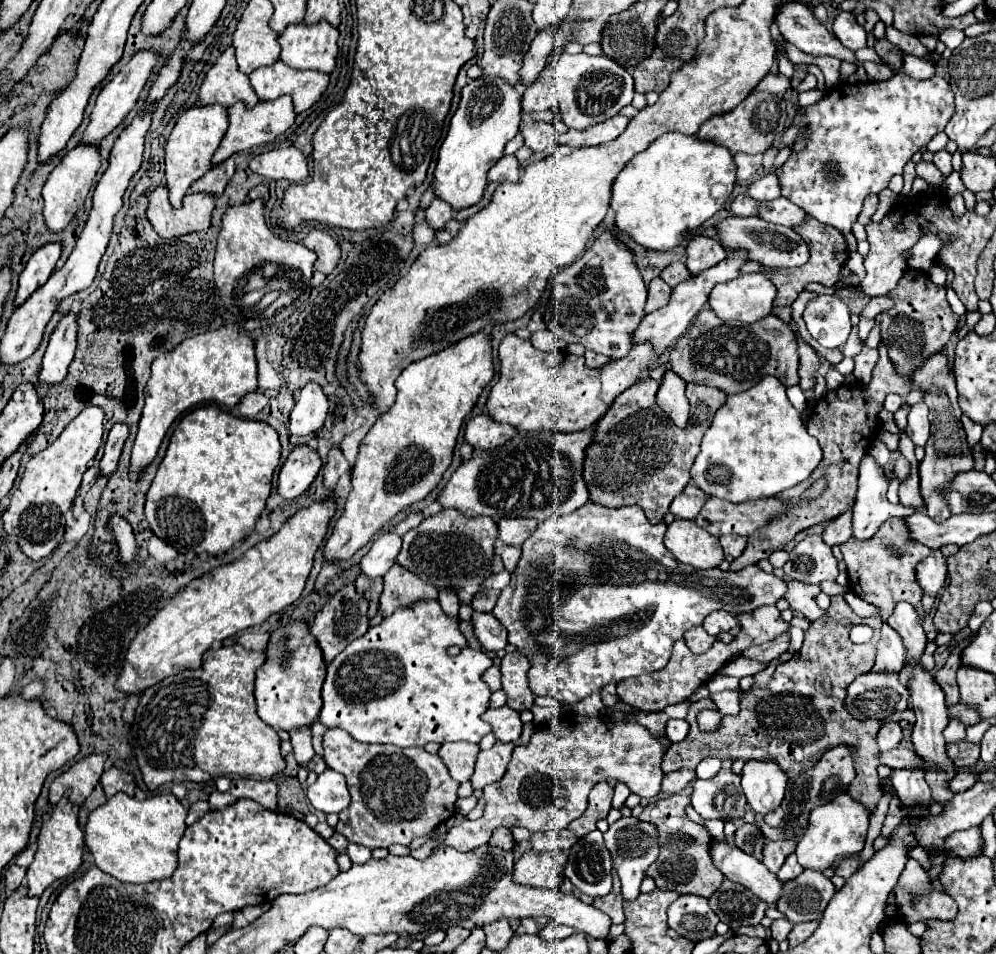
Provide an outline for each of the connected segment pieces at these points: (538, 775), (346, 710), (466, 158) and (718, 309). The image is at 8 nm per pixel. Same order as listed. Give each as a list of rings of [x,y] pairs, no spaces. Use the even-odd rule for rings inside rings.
[[[572,715],[566,719],[552,718],[545,726],[540,727],[528,745],[518,745],[514,749],[512,761],[508,765],[506,775],[484,787],[484,815],[478,821],[464,821],[448,831],[444,845],[450,845],[460,851],[474,851],[486,845],[496,827],[526,827],[528,831],[560,831],[568,827],[570,821],[578,819],[588,803],[588,793],[598,781],[622,781],[628,789],[640,797],[654,797],[660,793],[662,781],[662,763],[664,757],[664,741],[656,737],[650,729],[636,721],[616,721],[608,715],[588,717],[588,715]]]
[[[420,601],[370,627],[366,635],[354,639],[328,665],[322,687],[324,705],[320,711],[320,721],[326,727],[348,731],[362,743],[392,743],[398,747],[422,747],[430,741],[480,743],[480,739],[490,733],[488,723],[480,719],[488,709],[490,699],[490,689],[482,681],[482,673],[490,665],[492,659],[484,651],[476,651],[466,643],[466,637],[458,631],[458,621],[450,619],[438,601]],[[450,645],[460,647],[456,657],[446,653]]]
[[[480,77],[468,81],[462,89],[462,99],[450,129],[438,153],[434,171],[434,191],[440,199],[448,201],[456,211],[480,201],[486,189],[488,169],[504,157],[504,147],[516,137],[522,119],[522,93],[502,77]]]
[[[766,273],[740,275],[738,279],[718,283],[710,293],[710,307],[724,319],[738,319],[742,323],[756,323],[772,311],[776,285]]]

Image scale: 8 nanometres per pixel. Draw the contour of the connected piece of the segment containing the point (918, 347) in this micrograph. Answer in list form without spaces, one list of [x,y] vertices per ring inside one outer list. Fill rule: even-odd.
[[[916,269],[904,271],[896,291],[890,293],[890,299],[894,301],[894,307],[876,315],[876,325],[880,325],[882,343],[888,349],[888,357],[892,359],[896,373],[912,379],[916,369],[920,369],[932,355],[944,349],[958,325],[958,315],[952,311],[946,299],[946,287],[934,285],[928,275],[924,279],[924,275]]]

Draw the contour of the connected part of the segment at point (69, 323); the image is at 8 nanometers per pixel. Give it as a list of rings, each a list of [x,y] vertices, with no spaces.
[[[70,313],[66,315],[58,327],[54,329],[46,355],[44,355],[44,363],[40,369],[40,375],[34,383],[34,387],[54,387],[58,383],[62,383],[68,375],[68,365],[74,359],[74,349],[76,349],[76,317]]]

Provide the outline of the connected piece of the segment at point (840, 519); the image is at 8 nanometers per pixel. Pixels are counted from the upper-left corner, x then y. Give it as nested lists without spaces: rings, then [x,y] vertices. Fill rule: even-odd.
[[[846,509],[836,519],[832,519],[822,537],[828,545],[840,545],[848,537],[852,537],[852,509]]]

